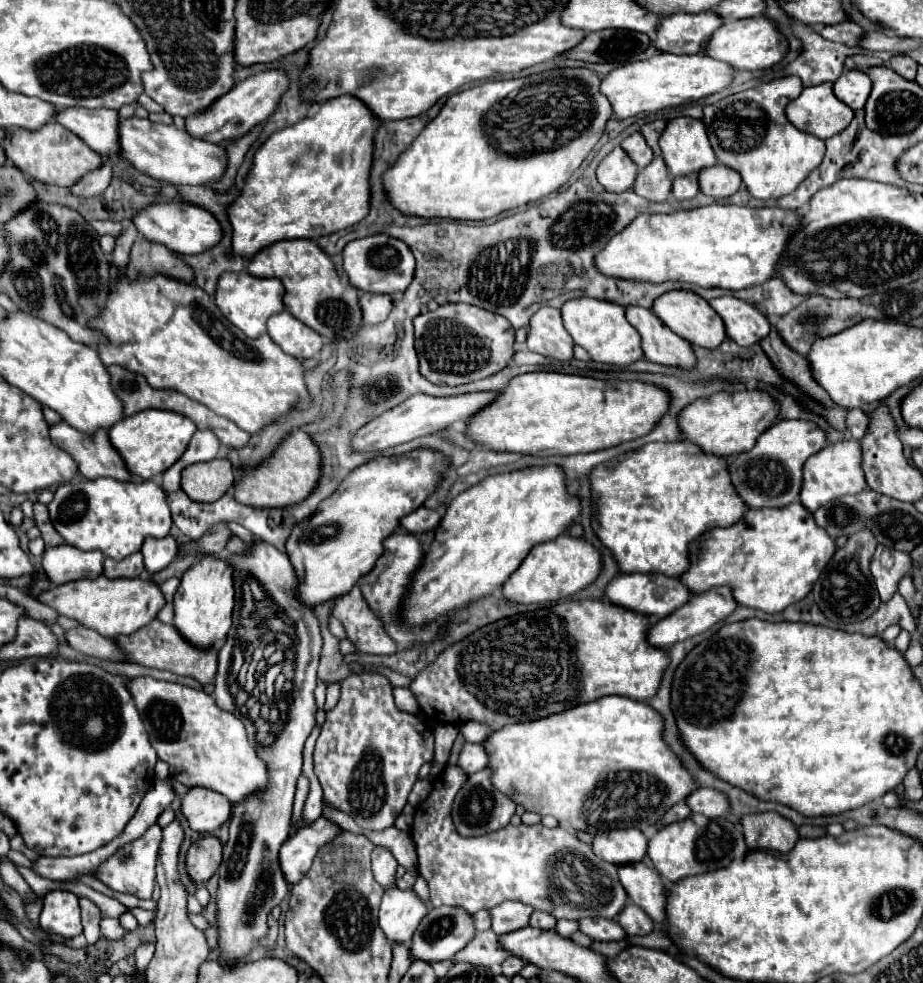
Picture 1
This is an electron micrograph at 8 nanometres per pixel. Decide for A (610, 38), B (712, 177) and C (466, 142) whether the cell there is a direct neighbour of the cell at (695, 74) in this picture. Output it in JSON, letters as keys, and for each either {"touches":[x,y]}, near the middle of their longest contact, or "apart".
{"A":{"touches":[628,62]},"B":"apart","C":{"touches":[604,96]}}

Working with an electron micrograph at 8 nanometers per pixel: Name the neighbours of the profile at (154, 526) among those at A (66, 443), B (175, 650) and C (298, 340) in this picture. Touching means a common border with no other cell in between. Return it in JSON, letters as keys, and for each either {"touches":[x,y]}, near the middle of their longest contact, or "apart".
{"A":{"touches":[106,476]},"B":"apart","C":"apart"}

